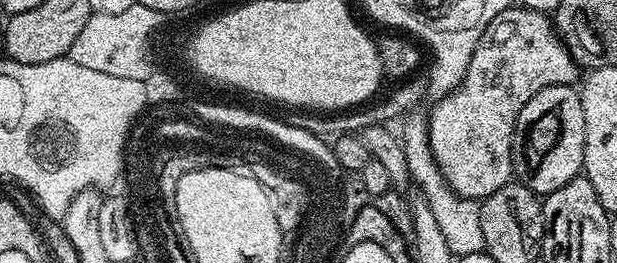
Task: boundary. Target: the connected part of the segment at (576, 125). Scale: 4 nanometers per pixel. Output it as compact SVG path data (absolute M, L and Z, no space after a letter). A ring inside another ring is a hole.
M549 85L520 111L510 140L513 176L532 192L545 195L560 191L564 183L583 172L584 163L584 107L582 94L574 85Z

